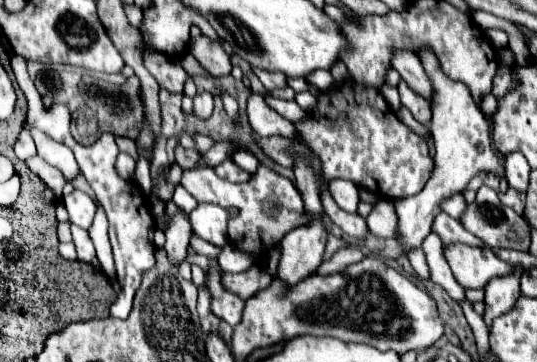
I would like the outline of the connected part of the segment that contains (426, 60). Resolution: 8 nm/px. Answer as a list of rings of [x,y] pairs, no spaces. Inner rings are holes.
[[[422,50],[418,56],[422,66],[426,66],[426,74],[430,74],[430,82],[434,82],[434,102],[432,102],[432,120],[430,130],[434,138],[434,170],[426,186],[420,194],[412,198],[404,198],[394,202],[398,212],[398,232],[400,232],[400,244],[406,252],[408,248],[418,248],[422,240],[430,234],[434,218],[442,212],[440,204],[450,198],[452,194],[462,192],[468,182],[480,174],[480,172],[492,172],[498,178],[504,178],[504,162],[496,156],[492,144],[490,144],[490,126],[480,110],[480,106],[474,106],[474,98],[470,98],[470,90],[462,86],[462,82],[454,82],[452,78],[446,78],[442,70],[438,70],[438,58],[430,54],[430,50]]]

